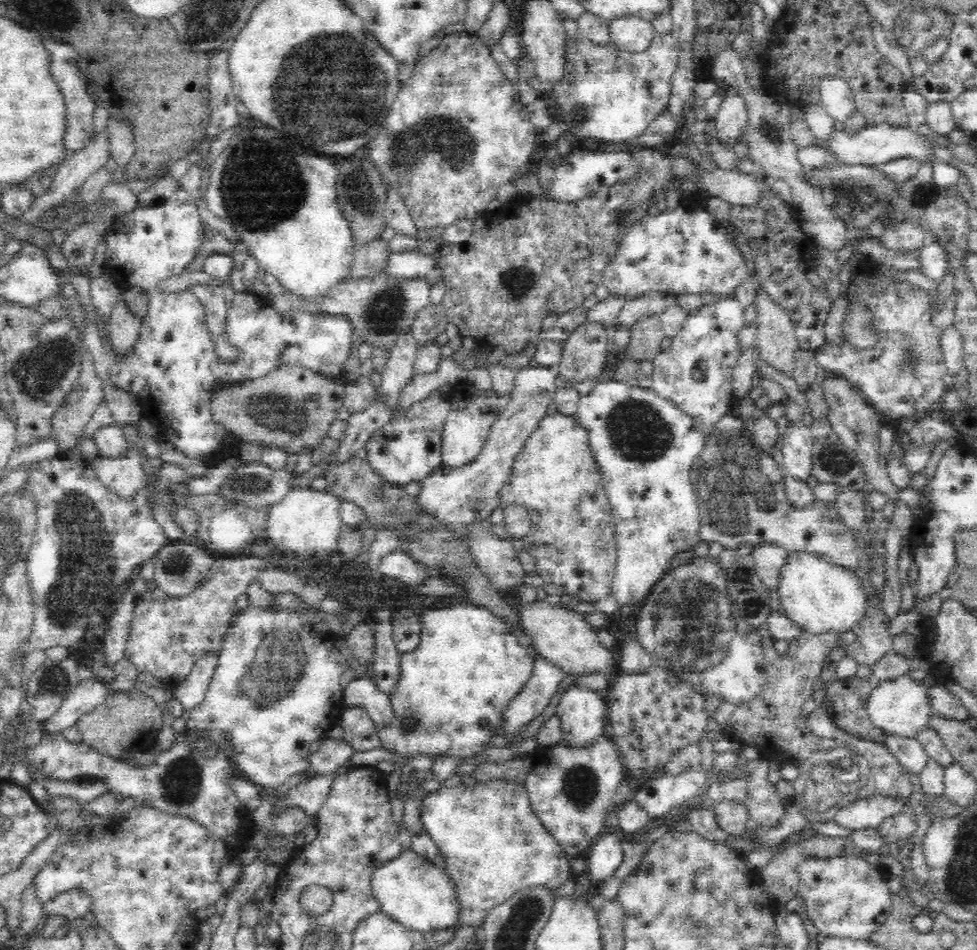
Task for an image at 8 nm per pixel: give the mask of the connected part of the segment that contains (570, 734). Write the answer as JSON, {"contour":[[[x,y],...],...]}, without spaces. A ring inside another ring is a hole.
{"contour":[[[573,683],[560,696],[556,713],[565,732],[564,744],[580,746],[603,732],[602,701],[594,690]]]}

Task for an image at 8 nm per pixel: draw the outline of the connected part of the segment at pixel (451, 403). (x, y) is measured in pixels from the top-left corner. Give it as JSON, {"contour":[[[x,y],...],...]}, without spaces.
{"contour":[[[465,380],[450,385],[446,395],[448,412],[441,432],[441,460],[448,466],[457,467],[472,463],[483,451],[493,422],[501,411],[504,397],[494,388],[478,388]]]}

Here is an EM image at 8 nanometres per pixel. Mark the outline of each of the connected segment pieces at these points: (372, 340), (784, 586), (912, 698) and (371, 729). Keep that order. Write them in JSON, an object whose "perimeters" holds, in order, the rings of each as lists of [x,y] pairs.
{"perimeters":[[[[387,267],[370,273],[367,276],[350,277],[320,307],[328,315],[347,320],[353,339],[360,338],[371,348],[390,352],[400,338],[412,334],[418,313],[430,302],[430,286],[424,278],[406,277],[387,270]]],[[[788,549],[784,562],[776,572],[774,594],[781,612],[799,630],[810,634],[840,633],[863,614],[864,595],[852,571],[832,564],[817,553],[806,549]]],[[[906,673],[891,680],[879,681],[878,685],[871,688],[866,700],[866,710],[877,727],[904,737],[913,737],[918,730],[926,727],[926,718],[930,713],[924,684]]],[[[345,707],[338,724],[344,730],[342,738],[353,751],[370,751],[379,748],[376,726],[362,707]]]]}

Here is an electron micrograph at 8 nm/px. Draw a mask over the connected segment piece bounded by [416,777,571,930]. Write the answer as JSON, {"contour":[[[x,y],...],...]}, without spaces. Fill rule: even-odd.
{"contour":[[[480,777],[480,780],[473,788],[465,788],[462,784],[450,788],[442,786],[441,789],[435,792],[430,791],[422,800],[416,800],[416,803],[418,803],[418,806],[416,806],[416,809],[418,809],[418,817],[420,817],[420,821],[422,821],[425,832],[432,837],[432,840],[438,847],[439,853],[444,856],[444,875],[448,877],[448,881],[450,881],[450,885],[452,885],[452,893],[454,893],[454,896],[451,896],[451,898],[452,901],[454,901],[454,905],[456,905],[454,920],[452,920],[452,924],[449,925],[449,927],[454,930],[464,927],[476,929],[477,926],[481,926],[483,917],[487,916],[489,910],[502,904],[519,890],[524,890],[525,888],[555,890],[569,878],[571,857],[558,846],[558,843],[552,839],[552,836],[546,833],[546,830],[542,829],[542,825],[538,823],[538,819],[530,813],[530,809],[528,809],[528,799],[526,799],[526,795],[524,795],[524,785],[513,785],[500,780],[489,780]]]}

